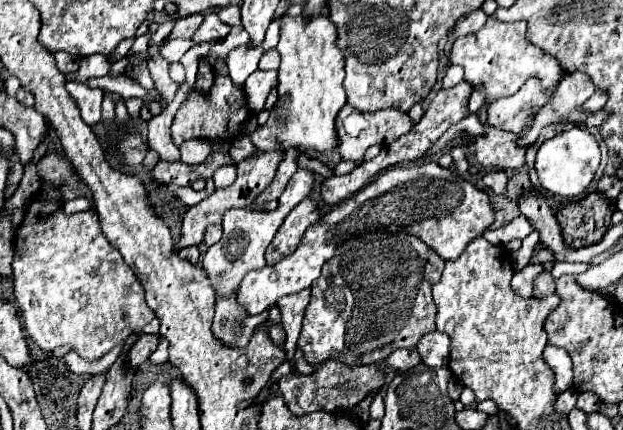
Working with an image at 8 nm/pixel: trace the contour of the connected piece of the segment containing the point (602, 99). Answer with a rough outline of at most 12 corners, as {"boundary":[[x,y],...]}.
{"boundary":[[595,92],[582,105],[587,112],[605,106],[607,94]]}

